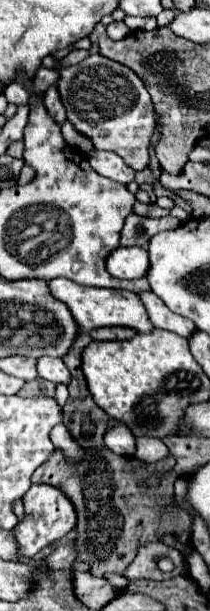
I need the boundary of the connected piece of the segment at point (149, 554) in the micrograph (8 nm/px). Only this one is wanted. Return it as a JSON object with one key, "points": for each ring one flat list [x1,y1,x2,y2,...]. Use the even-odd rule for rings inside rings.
{"points":[[148,543,146,547,142,547,136,555,136,559,132,561,132,565,125,571,124,576,130,580,138,579,154,579,154,581,164,581,164,579,172,579,178,573,184,571,184,561,180,557,180,553,176,549,170,549,166,545,160,543],[168,557,174,563,174,569,170,573,162,573,158,569,158,561]]}

